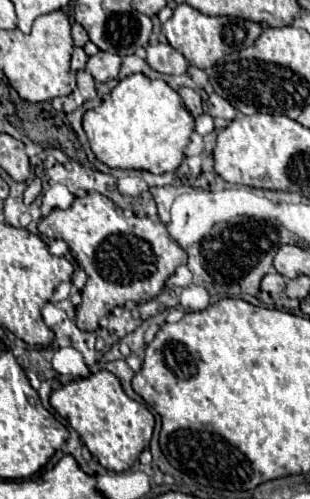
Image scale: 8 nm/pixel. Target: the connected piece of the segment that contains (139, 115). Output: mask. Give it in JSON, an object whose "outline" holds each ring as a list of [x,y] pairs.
{"outline":[[[131,74],[123,78],[97,108],[85,112],[83,128],[89,138],[93,154],[97,156],[97,160],[107,164],[109,168],[165,174],[165,172],[173,172],[185,158],[183,152],[195,128],[195,122],[193,122],[193,116],[187,112],[181,96],[169,84],[165,84],[163,80],[149,80],[143,74]]]}

